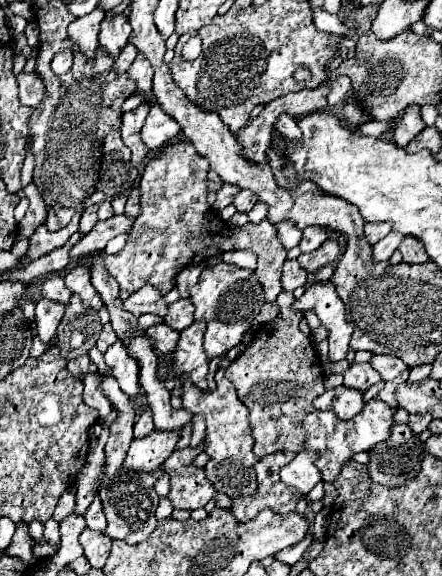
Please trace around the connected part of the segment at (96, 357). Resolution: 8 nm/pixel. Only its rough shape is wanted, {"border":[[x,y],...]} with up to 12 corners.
{"border":[[96,347],[89,351],[91,362],[97,365],[99,373],[112,374],[103,354]]}

